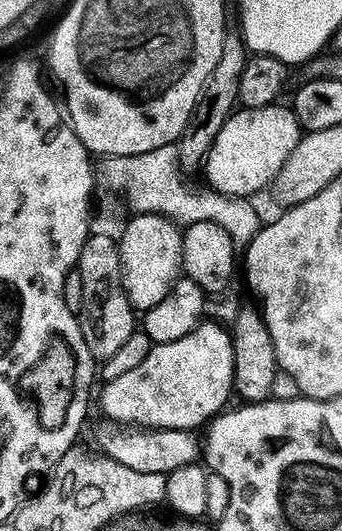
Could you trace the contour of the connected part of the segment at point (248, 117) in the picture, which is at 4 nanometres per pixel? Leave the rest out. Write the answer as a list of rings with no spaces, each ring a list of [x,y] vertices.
[[[281,106],[246,107],[233,111],[203,161],[210,188],[224,195],[253,197],[256,191],[276,180],[303,134],[296,112]]]

